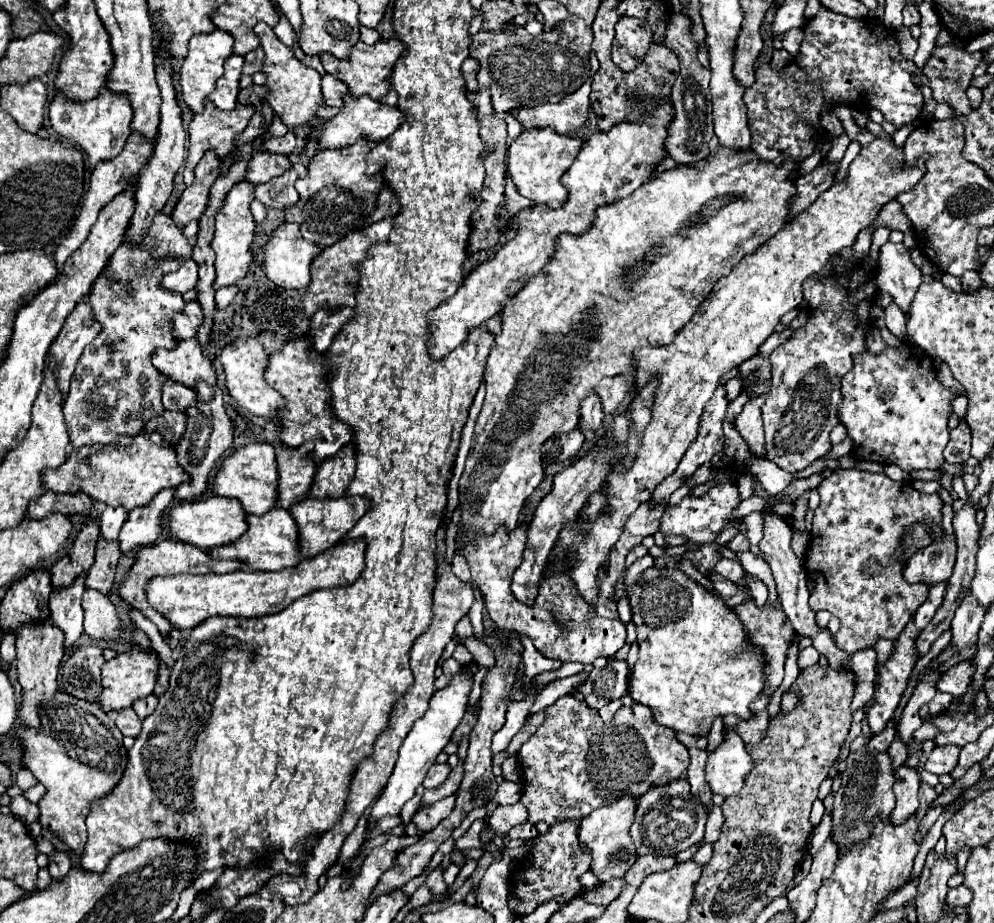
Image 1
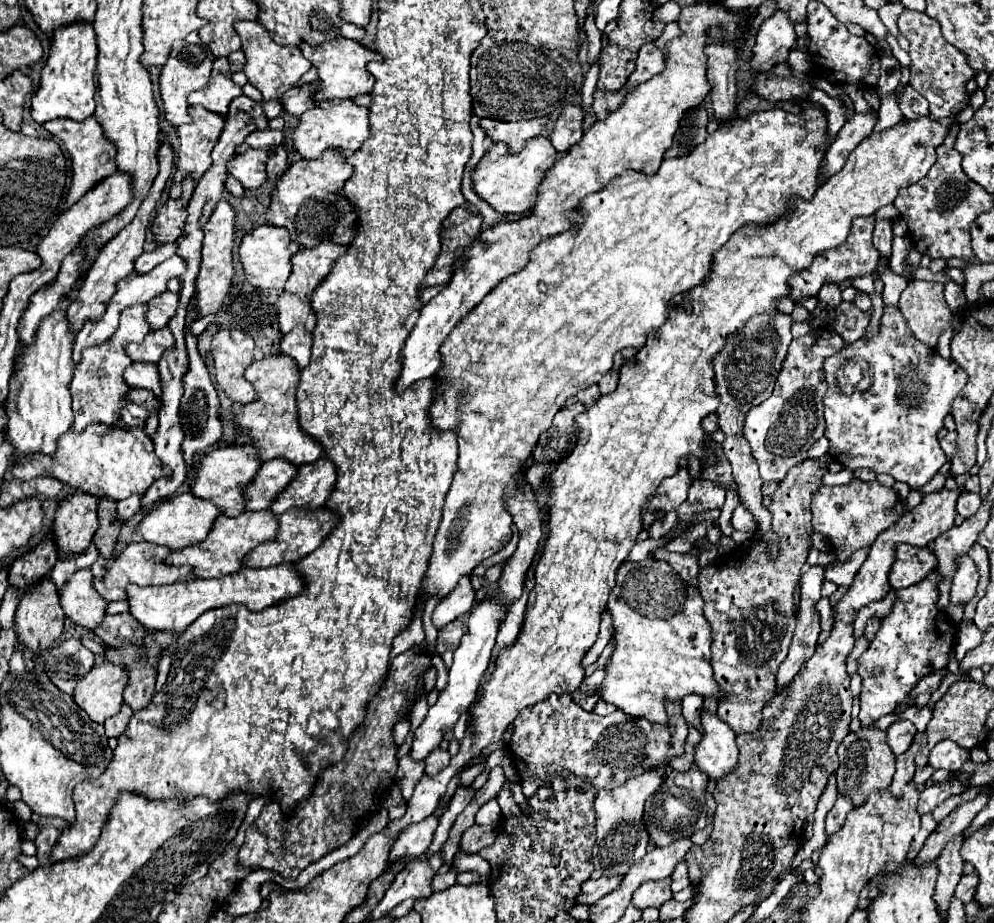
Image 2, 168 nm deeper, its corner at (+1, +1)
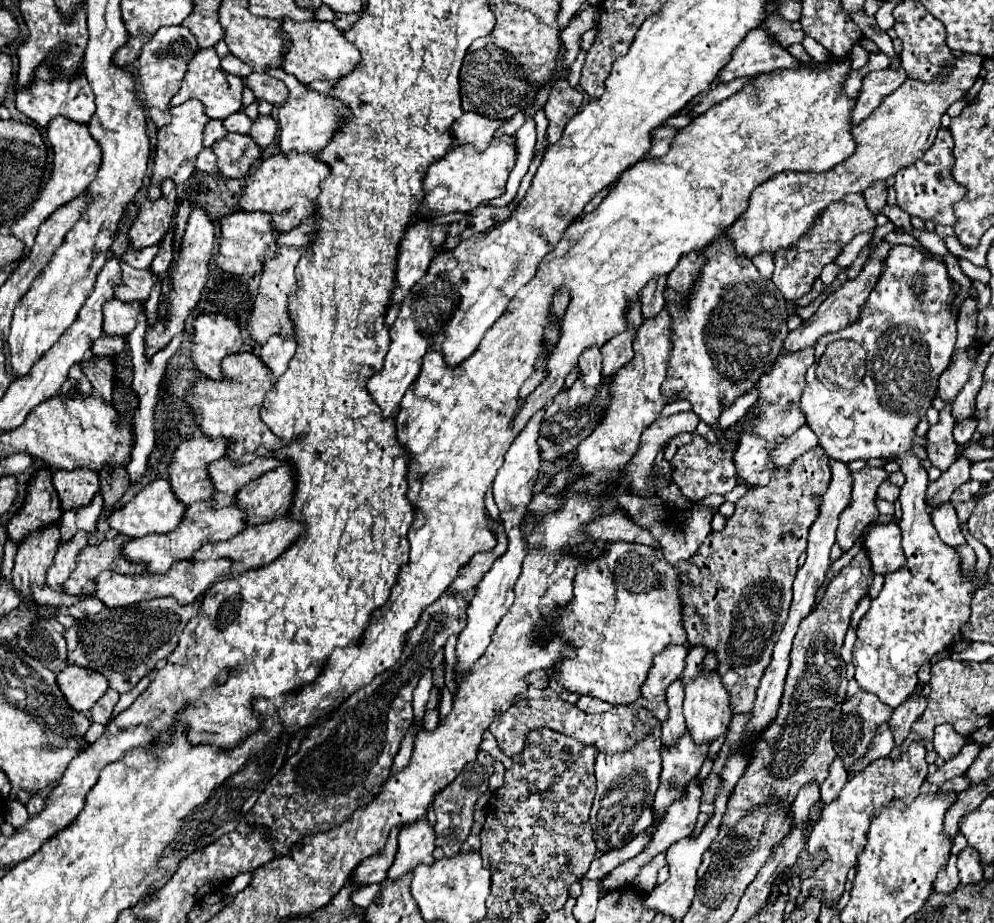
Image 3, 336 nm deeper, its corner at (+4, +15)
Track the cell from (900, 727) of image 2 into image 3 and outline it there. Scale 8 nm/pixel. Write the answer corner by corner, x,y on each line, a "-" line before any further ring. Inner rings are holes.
884,723
884,725
880,725
880,729
876,731
876,737
872,739
872,745
870,745
868,753
856,763
854,773
862,771
868,763
872,763
872,761
876,761
876,759
880,759
880,757
888,757
888,755
892,753
892,749
894,749
894,735
892,735
888,723

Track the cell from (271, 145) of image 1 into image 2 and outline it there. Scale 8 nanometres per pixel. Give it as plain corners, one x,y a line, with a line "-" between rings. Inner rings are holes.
263,129
263,131
253,131
251,135
247,135
245,143
253,149
271,149
283,143
283,133
281,131
271,131
271,129

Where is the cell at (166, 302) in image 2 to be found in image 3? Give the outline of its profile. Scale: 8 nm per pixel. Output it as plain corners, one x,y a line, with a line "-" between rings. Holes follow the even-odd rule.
124,263
124,289
116,293
116,297
124,303
132,301
148,301
150,291
160,279
150,269
134,269

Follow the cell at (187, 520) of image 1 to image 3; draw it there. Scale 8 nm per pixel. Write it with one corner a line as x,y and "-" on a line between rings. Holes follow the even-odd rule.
156,479
150,485
146,485
132,501
126,503
126,507
114,511
108,517
110,527
114,527
118,533
128,535
128,537
144,537
144,535
154,535
154,533
170,533
180,525
184,519
186,505
178,501
178,497
172,491
172,485
168,479

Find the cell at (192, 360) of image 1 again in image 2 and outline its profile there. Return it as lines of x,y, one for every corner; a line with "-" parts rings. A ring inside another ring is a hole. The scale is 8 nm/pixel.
167,327
163,331
151,329
147,339
143,339
143,343
127,343
125,351
127,351
127,355
131,355
133,361
157,363
161,359
161,353
165,349
171,349
173,343
175,343
173,335
171,335
171,331

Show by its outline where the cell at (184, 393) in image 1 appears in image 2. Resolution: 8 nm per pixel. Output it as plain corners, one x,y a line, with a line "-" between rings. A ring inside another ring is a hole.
133,363
123,373
123,379
131,387
143,387
153,391
155,395
161,395
161,383
159,383
159,371
153,363

